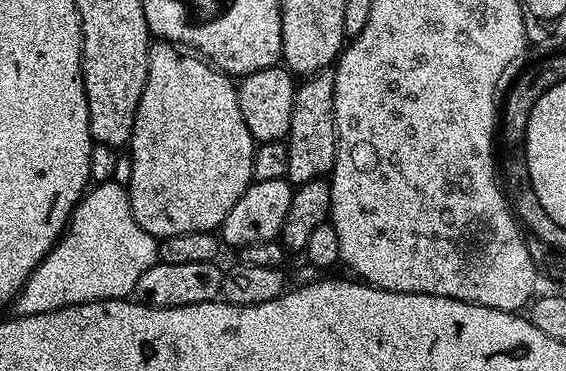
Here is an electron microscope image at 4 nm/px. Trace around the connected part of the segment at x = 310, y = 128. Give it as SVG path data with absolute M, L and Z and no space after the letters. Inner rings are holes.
M328 68L304 77L293 100L293 116L285 139L289 152L287 181L292 187L327 178L335 166L335 71Z

